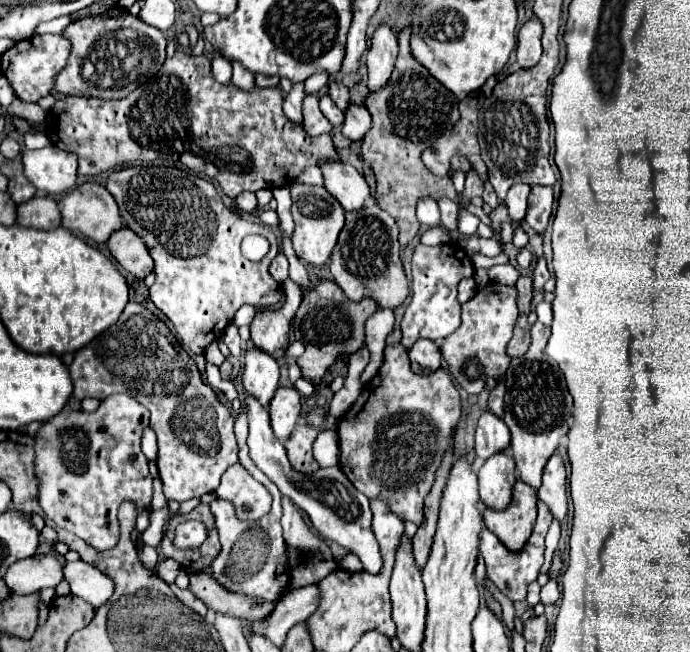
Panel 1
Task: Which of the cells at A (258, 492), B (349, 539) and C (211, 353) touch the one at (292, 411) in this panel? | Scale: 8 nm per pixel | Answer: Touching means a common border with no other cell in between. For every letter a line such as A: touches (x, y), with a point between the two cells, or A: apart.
A: apart
B: touches (272, 429)
C: apart

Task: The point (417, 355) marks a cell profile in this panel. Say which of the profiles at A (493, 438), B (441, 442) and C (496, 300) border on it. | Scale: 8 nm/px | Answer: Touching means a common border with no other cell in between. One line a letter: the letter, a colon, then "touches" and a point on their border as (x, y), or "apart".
A: apart
B: touches (414, 371)
C: touches (439, 349)

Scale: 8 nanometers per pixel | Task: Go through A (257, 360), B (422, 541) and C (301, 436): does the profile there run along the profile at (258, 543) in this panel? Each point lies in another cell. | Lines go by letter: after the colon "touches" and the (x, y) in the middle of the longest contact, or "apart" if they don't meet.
A: touches (244, 386)
B: apart
C: apart

